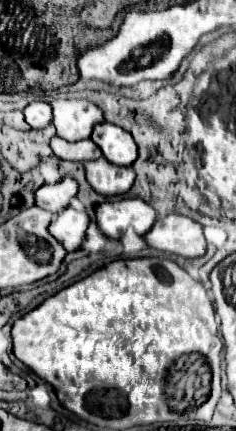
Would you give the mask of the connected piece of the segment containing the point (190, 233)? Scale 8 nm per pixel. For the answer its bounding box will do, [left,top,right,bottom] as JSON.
[143,213,205,257]

